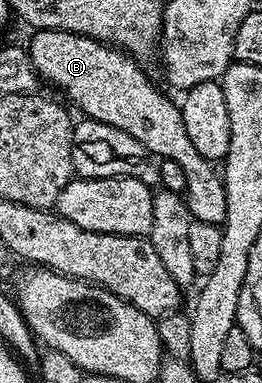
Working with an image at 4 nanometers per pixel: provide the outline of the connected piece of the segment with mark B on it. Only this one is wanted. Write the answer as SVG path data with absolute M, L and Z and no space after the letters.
M40 28L30 34L27 53L46 83L48 80L56 84L83 111L86 119L105 122L105 126L117 126L117 130L125 130L125 134L137 138L148 153L178 162L185 173L185 201L191 220L223 225L225 186L220 169L212 161L201 158L193 142L189 142L182 107L159 92L158 86L143 73L138 59L112 45L65 30Z

